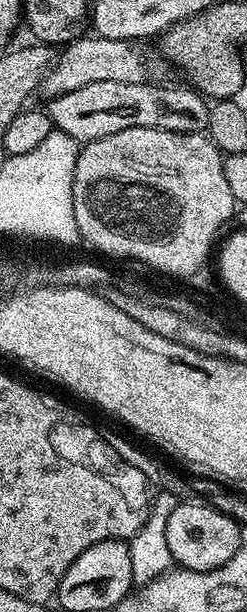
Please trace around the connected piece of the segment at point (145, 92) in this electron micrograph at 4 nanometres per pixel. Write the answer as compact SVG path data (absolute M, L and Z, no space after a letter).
M89 82L89 86L81 86L77 90L69 90L60 96L50 97L46 101L45 111L52 125L58 131L69 134L77 142L86 142L105 138L109 134L117 134L120 130L134 128L152 128L153 130L169 130L170 132L203 132L209 118L209 104L200 93L190 86L184 88L166 88L163 84L134 84L133 82Z

